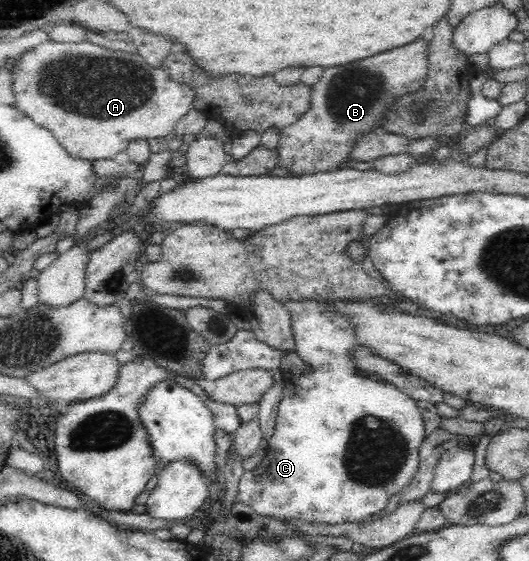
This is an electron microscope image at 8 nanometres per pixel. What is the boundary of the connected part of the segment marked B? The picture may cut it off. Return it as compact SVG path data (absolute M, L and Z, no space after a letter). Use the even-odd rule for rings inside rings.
M426 40L416 41L416 43L410 43L410 45L406 45L406 47L398 47L398 49L394 49L394 51L388 51L388 53L382 53L382 55L376 55L376 57L372 57L372 59L362 59L362 61L356 61L356 63L346 63L346 65L342 65L342 67L328 67L325 68L326 71L323 71L321 77L319 77L319 81L316 84L311 85L311 99L312 99L312 108L310 112L307 112L299 121L290 125L279 137L278 148L276 151L278 155L280 155L282 166L290 173L292 176L302 176L302 175L314 175L314 173L319 172L330 172L330 171L338 171L338 169L342 169L341 164L350 162L350 159L347 159L347 151L350 150L350 145L354 143L355 139L358 139L360 135L366 135L366 133L374 132L376 130L376 125L378 125L378 121L382 119L382 113L384 109L388 107L388 104L394 103L394 99L396 96L414 91L418 89L425 80L427 74L427 61L425 58L425 43Z

